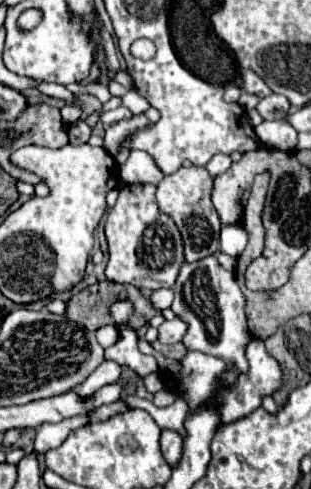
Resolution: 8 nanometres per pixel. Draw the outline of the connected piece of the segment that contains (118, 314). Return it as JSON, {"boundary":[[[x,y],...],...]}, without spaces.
{"boundary":[[[118,302],[112,306],[112,318],[116,322],[126,322],[130,318],[130,310],[132,310],[130,302]]]}

